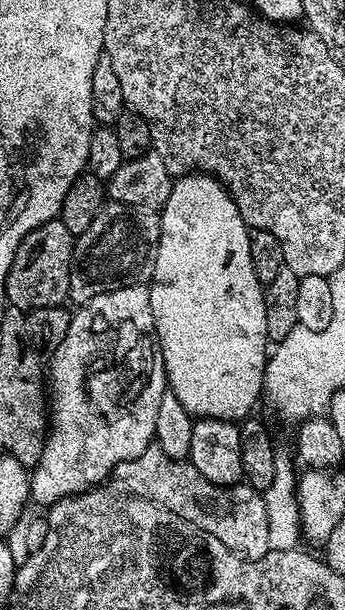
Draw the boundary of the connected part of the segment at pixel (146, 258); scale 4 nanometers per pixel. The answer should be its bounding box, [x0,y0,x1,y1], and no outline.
[69,203,161,307]

